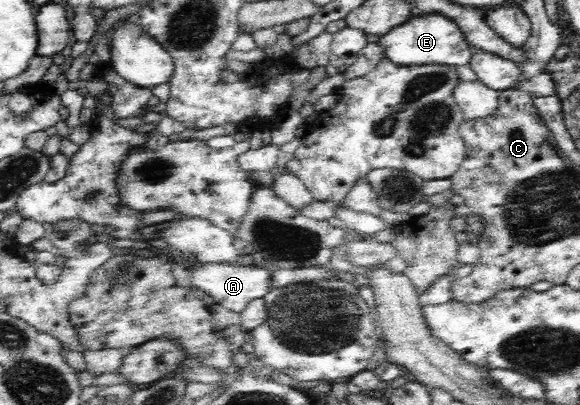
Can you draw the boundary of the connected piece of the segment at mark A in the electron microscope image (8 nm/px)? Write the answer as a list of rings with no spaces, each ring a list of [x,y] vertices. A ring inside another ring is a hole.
[[[195,263],[187,268],[190,269],[191,289],[207,293],[212,297],[213,303],[218,303],[233,313],[241,314],[251,301],[265,297],[273,289],[273,272],[268,267],[237,263]]]

